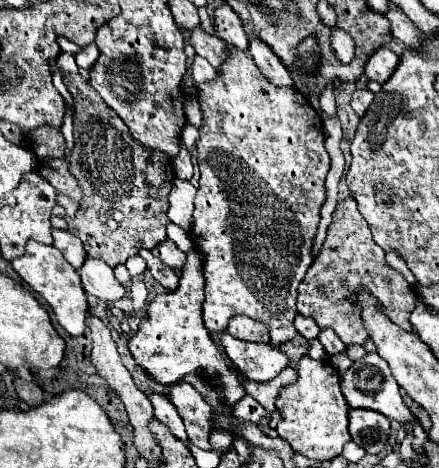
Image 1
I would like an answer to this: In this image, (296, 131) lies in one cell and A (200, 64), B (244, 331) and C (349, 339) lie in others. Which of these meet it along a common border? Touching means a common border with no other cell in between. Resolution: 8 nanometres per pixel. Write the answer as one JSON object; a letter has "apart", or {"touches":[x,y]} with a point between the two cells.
{"A":{"touches":[208,82]},"B":{"touches":[254,320]},"C":{"touches":[300,283]}}

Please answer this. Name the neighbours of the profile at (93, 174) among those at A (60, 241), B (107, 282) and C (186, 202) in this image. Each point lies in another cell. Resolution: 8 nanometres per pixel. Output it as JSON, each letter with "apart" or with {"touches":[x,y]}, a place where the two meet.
{"A":{"touches":[80,241]},"B":{"touches":[101,259]},"C":{"touches":[167,200]}}

